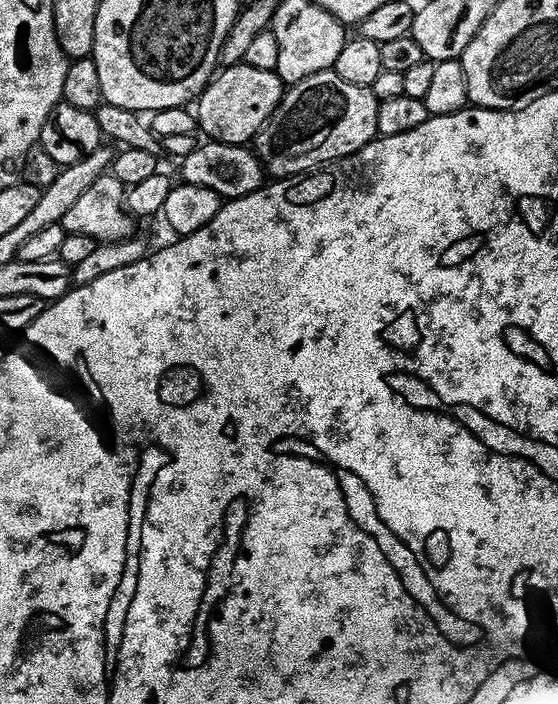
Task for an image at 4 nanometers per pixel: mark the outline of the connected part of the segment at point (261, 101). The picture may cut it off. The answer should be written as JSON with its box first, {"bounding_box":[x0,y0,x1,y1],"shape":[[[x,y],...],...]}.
{"bounding_box":[195,62,285,145],"shape":[[[243,62],[229,64],[213,75],[195,101],[199,131],[204,131],[208,140],[247,145],[270,119],[285,91],[285,85],[273,70],[258,70]]]}

